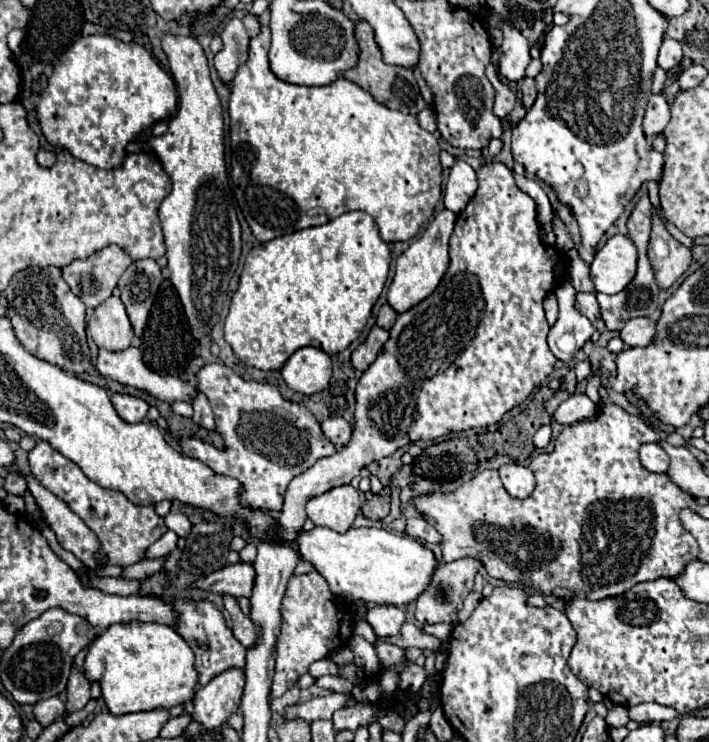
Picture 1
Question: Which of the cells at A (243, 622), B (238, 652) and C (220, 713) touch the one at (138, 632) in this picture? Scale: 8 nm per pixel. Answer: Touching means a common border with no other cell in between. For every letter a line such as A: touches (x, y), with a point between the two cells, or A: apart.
A: apart
B: touches (192, 651)
C: touches (193, 695)

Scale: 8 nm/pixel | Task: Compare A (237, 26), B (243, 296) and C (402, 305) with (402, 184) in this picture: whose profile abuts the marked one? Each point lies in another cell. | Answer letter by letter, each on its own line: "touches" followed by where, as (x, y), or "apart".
A: touches (243, 63)
B: touches (333, 219)
C: touches (422, 228)

